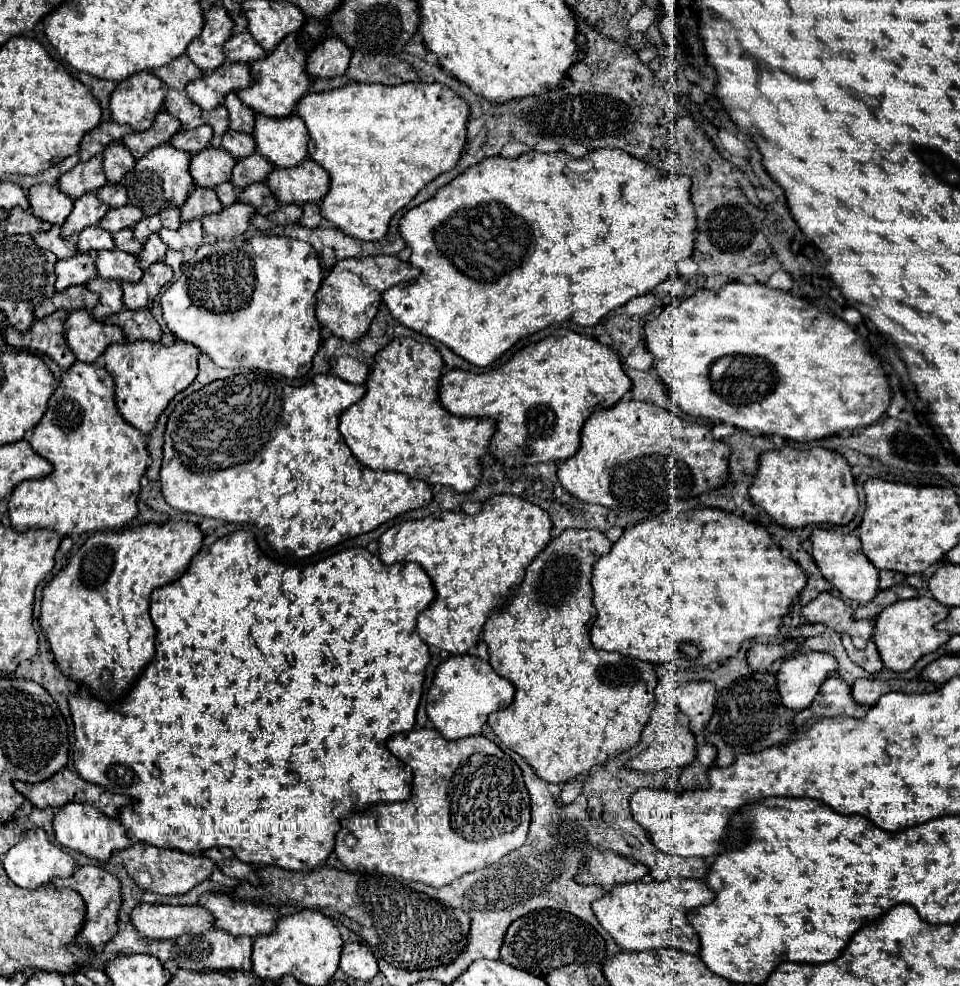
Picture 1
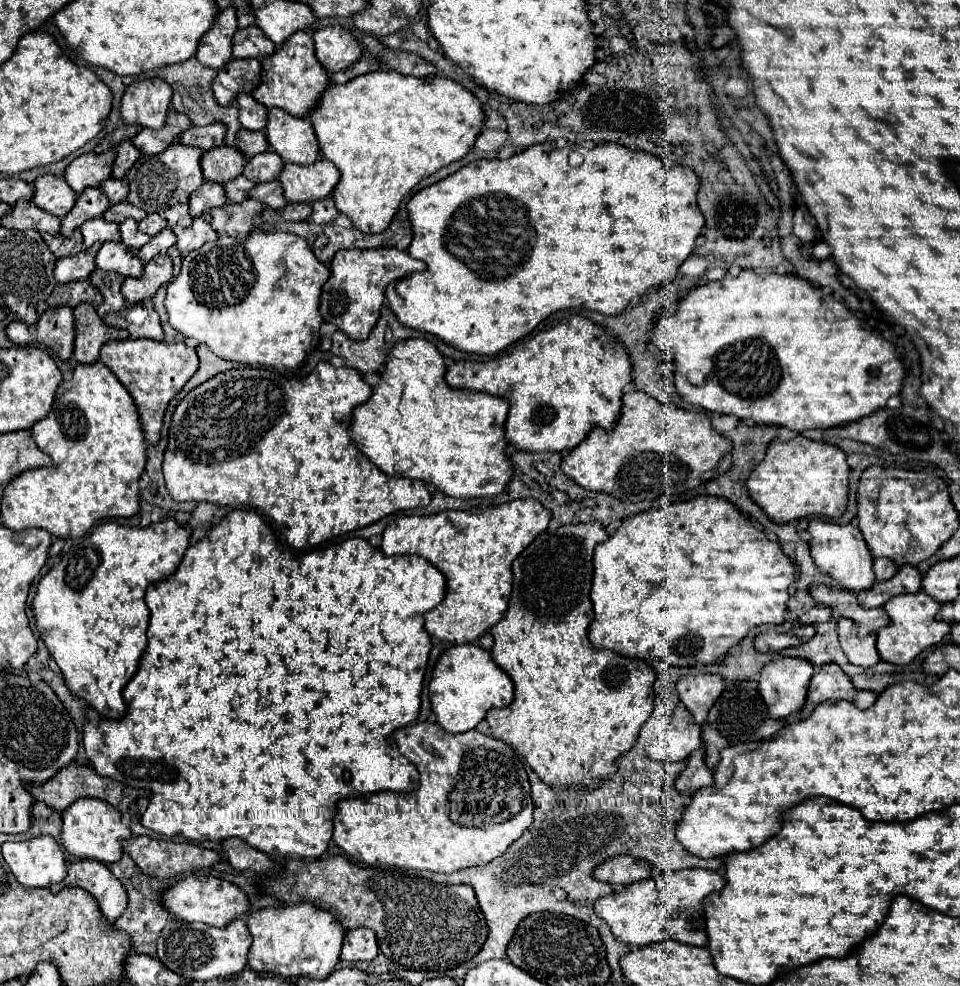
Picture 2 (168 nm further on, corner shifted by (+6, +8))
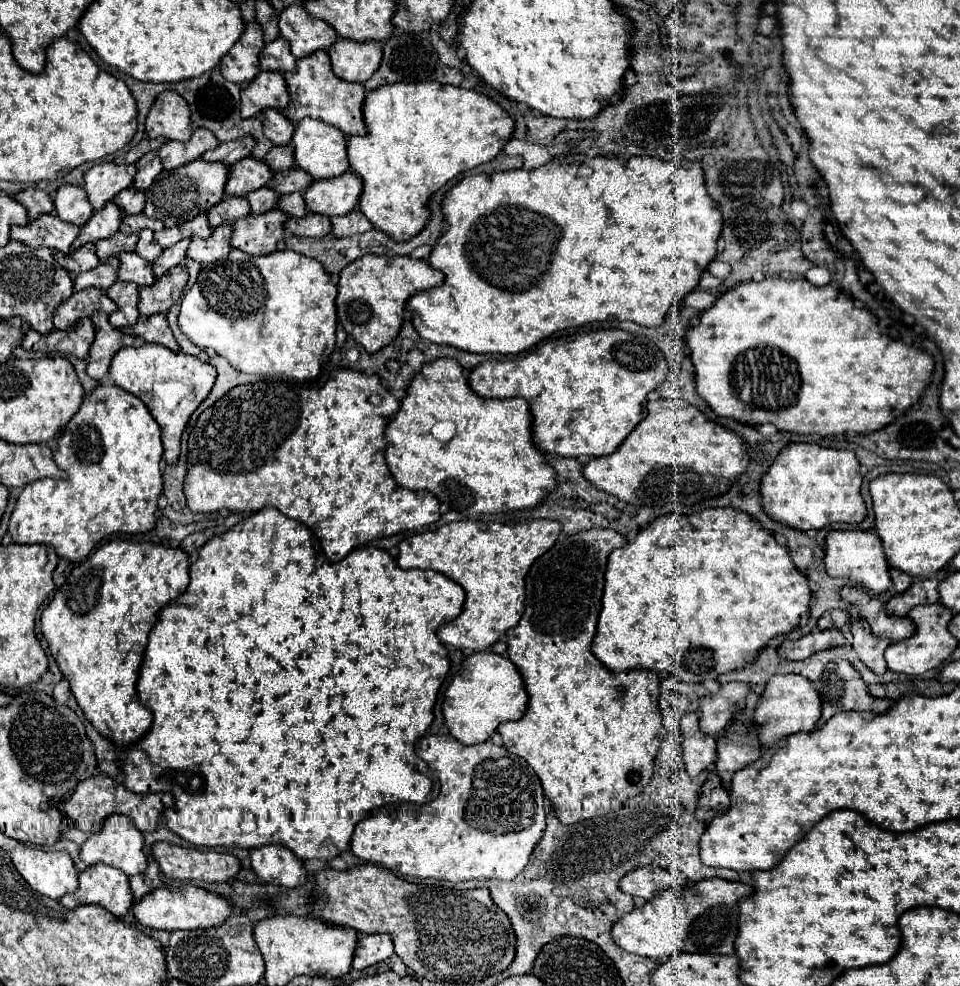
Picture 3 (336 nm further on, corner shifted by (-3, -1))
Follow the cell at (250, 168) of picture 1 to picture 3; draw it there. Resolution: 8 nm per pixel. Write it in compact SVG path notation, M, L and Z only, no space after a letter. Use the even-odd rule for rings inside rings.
M293 167L293 169L287 169L285 173L277 171L273 175L273 179L267 183L267 187L275 189L279 195L287 195L287 193L295 193L295 191L305 191L311 181L313 181L313 177L309 173Z

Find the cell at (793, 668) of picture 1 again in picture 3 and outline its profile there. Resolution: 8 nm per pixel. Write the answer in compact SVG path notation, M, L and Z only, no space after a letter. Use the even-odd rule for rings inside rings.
M773 675L767 681L767 687L755 709L755 723L761 727L759 739L765 747L769 747L793 733L813 731L819 715L821 715L821 697L813 681L807 681L805 677L799 675Z

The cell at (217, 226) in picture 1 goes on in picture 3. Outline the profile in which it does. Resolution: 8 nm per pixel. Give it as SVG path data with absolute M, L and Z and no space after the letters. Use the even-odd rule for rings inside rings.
M271 209L267 213L251 213L239 221L233 223L233 237L231 237L231 245L235 249L241 249L249 255L267 255L273 253L277 249L277 243L283 239L283 225L287 221L287 215L279 209Z

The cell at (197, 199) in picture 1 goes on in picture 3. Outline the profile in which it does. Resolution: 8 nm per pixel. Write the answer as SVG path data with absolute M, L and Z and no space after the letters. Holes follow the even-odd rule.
M225 197L219 205L213 205L207 211L207 217L209 217L209 225L217 227L223 223L233 223L235 219L241 219L249 213L251 211L245 197Z

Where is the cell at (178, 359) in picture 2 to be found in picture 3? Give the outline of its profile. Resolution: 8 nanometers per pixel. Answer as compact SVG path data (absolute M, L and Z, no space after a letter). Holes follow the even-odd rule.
M161 345L123 347L121 351L115 353L109 367L109 377L115 381L115 385L139 397L151 411L153 419L159 423L161 441L163 441L163 459L167 463L177 461L181 433L195 407L211 391L215 383L215 375L217 375L215 369L207 361L201 361L195 355L185 355L181 351L179 353L169 351L167 347Z

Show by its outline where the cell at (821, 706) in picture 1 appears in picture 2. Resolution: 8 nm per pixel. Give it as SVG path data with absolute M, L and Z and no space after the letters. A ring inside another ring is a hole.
M834 662L822 666L810 680L810 692L804 708L800 710L800 718L808 718L812 710L826 700L854 700L858 690L852 686L850 678L842 672L842 668Z

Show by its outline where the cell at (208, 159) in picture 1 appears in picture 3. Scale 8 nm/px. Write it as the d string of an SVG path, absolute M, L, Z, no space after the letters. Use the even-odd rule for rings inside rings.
M239 159L235 165L229 167L229 179L225 193L235 197L245 197L249 191L265 187L267 181L273 177L273 171L257 159Z

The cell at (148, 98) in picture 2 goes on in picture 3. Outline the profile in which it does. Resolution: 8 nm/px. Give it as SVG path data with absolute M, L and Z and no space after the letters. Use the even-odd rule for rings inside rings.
M163 91L149 109L145 131L149 137L187 141L191 137L191 111L187 101L175 91Z

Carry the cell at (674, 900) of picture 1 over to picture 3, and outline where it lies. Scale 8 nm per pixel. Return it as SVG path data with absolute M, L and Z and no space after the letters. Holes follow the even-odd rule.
M703 879L681 889L667 889L657 893L641 909L625 913L611 927L611 939L627 953L643 955L659 963L673 953L717 953L733 955L733 941L737 937L737 901L751 895L753 887L745 883L731 883L725 879Z

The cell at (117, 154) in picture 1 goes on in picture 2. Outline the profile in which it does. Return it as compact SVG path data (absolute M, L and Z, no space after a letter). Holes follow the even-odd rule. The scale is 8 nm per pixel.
M122 142L118 148L116 148L118 156L116 156L116 162L114 162L114 178L126 178L128 170L134 166L134 162L142 156L142 152L130 142Z

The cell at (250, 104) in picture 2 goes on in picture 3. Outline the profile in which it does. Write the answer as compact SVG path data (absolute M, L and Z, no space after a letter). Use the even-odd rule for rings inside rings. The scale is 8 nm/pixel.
M265 109L261 113L261 123L263 123L263 135L273 143L273 145L287 145L293 135L293 123L283 117L277 109Z

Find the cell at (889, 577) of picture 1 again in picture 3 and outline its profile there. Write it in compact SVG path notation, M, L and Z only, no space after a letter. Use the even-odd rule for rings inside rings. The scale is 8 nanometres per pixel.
M891 569L891 581L893 581L893 587L897 593L903 593L911 585L911 577L899 569Z

